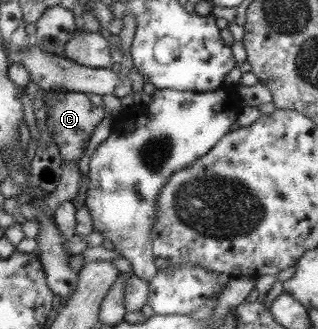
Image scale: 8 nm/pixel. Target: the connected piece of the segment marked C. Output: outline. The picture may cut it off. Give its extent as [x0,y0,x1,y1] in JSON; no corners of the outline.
[41,91,105,163]

